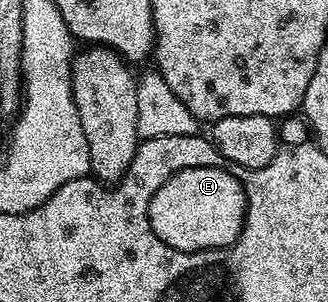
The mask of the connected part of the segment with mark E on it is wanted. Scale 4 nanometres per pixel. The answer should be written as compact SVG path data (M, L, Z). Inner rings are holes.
M228 159L222 163L200 163L200 165L184 165L176 167L168 173L162 183L150 195L150 225L156 241L168 247L174 253L186 257L202 257L206 247L230 243L236 239L244 239L244 227L250 227L250 191L248 191L248 167L232 167Z

